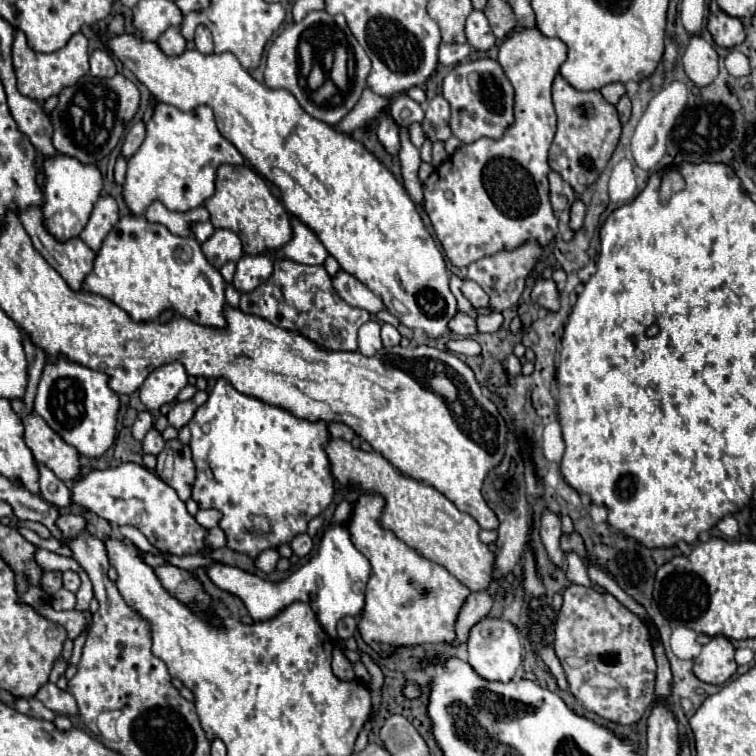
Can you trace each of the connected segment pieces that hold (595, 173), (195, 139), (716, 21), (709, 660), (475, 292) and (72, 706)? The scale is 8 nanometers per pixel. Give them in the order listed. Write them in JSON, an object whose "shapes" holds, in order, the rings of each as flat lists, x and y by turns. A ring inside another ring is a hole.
{"shapes":[[[557,75,553,83,553,103,557,111,557,133,549,149,549,167,557,171,575,193,583,193,587,185,595,183,615,151,621,135,617,109,607,103,599,91,577,91,561,75],[581,175,585,175,585,183,579,181]],[[151,99,151,103,155,105,155,115,147,123,145,141,137,153,129,157,127,181,123,185,125,203,133,215,143,215,153,201,161,201,171,211,191,211,213,195,217,167,223,163,243,165,243,157,235,145,217,131,209,107,183,113,155,99]],[[721,9,711,11,709,21,707,21,707,29,711,31,713,41,725,49,733,49,745,41,743,23,735,17,723,13]],[[723,635,711,637,711,641,701,647,701,653,693,663,693,673,697,675,697,679,701,679,703,683,721,685,737,671,735,647]],[[465,279,463,281,463,287,461,287,461,293,471,301,471,305,475,309,481,309,481,307,487,307,489,305,489,295,475,281]],[[45,683,39,687,39,691,35,693,35,699,39,699,47,709,59,713,59,715,75,715,77,713,77,703,71,697,71,693,61,691,55,683]]]}

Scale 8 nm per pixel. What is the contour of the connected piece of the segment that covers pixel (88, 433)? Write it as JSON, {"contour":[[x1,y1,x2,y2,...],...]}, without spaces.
{"contour":[[61,357,55,365,47,363,43,369,35,397,35,413,81,455,101,457,115,441,119,395,109,389,105,373]]}

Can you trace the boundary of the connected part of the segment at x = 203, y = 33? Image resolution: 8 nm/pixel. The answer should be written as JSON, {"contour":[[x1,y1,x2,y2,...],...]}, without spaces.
{"contour":[[197,25,197,29,195,29,195,47,201,53,213,53,211,31,205,25]]}

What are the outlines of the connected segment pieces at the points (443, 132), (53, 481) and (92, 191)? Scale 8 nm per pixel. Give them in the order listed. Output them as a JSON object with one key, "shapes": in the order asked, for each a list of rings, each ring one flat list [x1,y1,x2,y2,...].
{"shapes":[[[435,95,425,109,425,121,423,121,423,131,433,143,447,141,451,137,449,117,451,117,449,103,445,101,443,95]],[[35,461,35,467,39,471,39,493,41,493,41,497,47,503,51,503,51,505,55,505,59,509,71,507,71,503,73,503,71,489,61,479,57,479,55,473,49,467,45,467,43,463]],[[59,155,59,157,49,157,45,161,45,175,47,175,47,185,45,185,43,215,47,229,59,241,77,237,87,225,91,209,101,195,103,189,101,171,97,169,97,165,83,165,81,161,75,161,75,157]]]}

